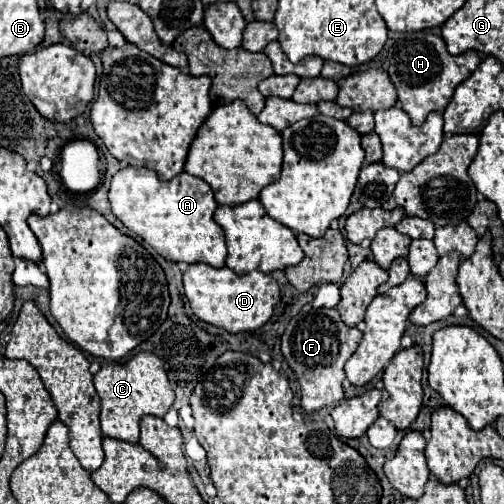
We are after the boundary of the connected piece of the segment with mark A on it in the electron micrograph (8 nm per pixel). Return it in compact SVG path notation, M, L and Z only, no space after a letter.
M127 166L113 176L109 202L113 214L167 260L187 264L205 262L215 268L225 266L225 232L213 220L217 202L205 180L187 172L177 174L173 180L161 180L155 170Z

